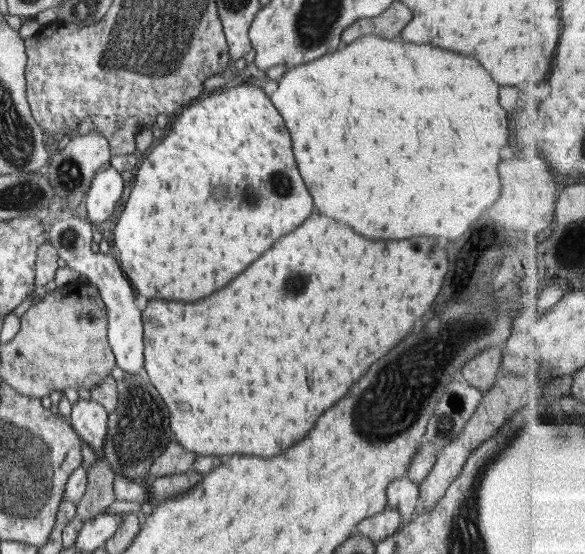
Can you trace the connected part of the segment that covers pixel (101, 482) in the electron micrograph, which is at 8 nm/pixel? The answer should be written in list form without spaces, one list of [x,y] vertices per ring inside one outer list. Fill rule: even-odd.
[[[97,452],[97,460],[87,468],[87,488],[84,497],[77,505],[76,516],[84,522],[100,513],[104,513],[114,502],[113,483],[116,478],[109,464],[102,460],[102,453]]]

